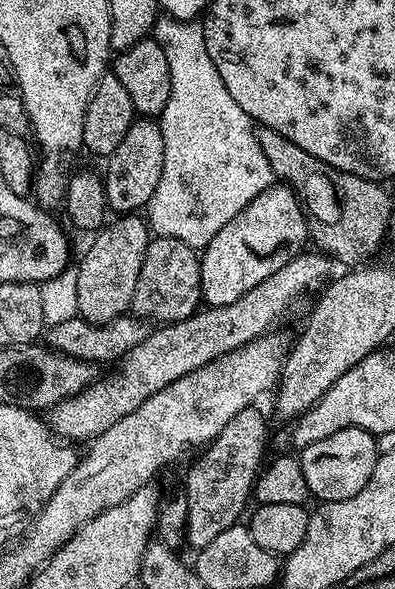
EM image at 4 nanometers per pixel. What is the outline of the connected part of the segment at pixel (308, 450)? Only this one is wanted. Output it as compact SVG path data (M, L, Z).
M344 428L335 430L328 438L300 449L299 459L303 466L303 478L307 480L310 497L321 502L339 502L359 494L375 470L379 455L378 437L362 428Z

